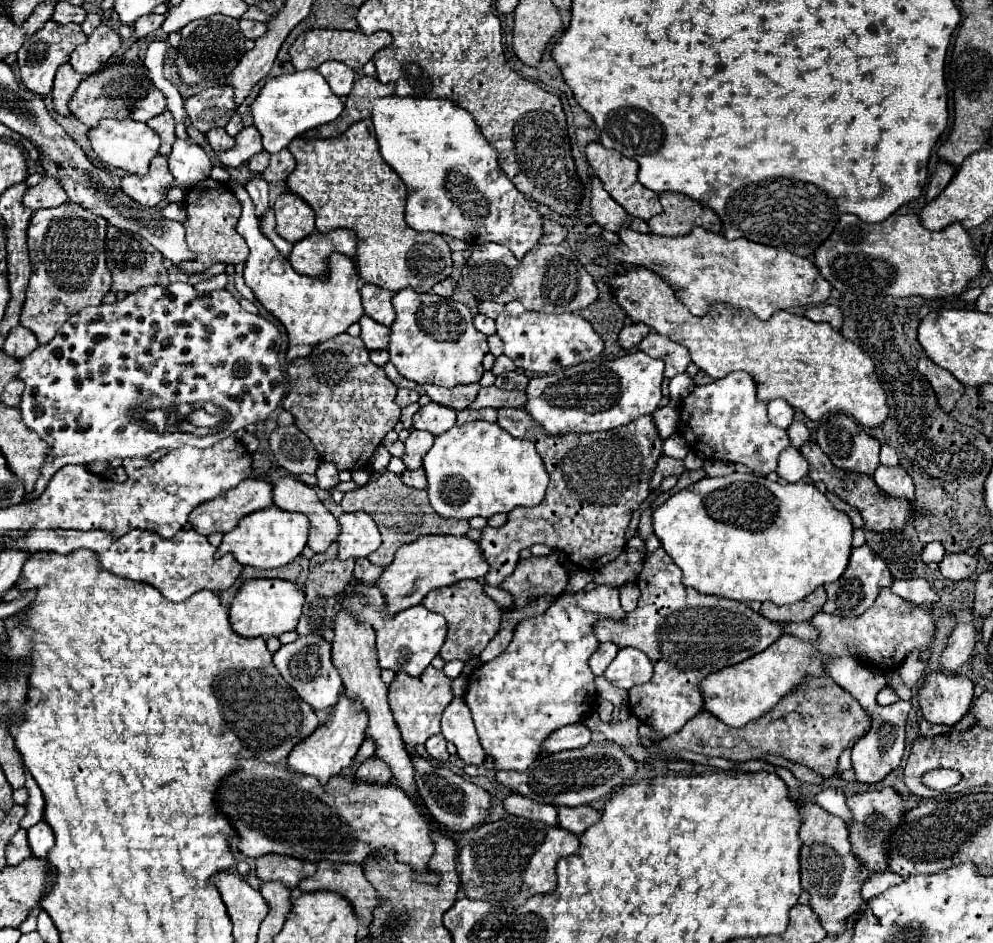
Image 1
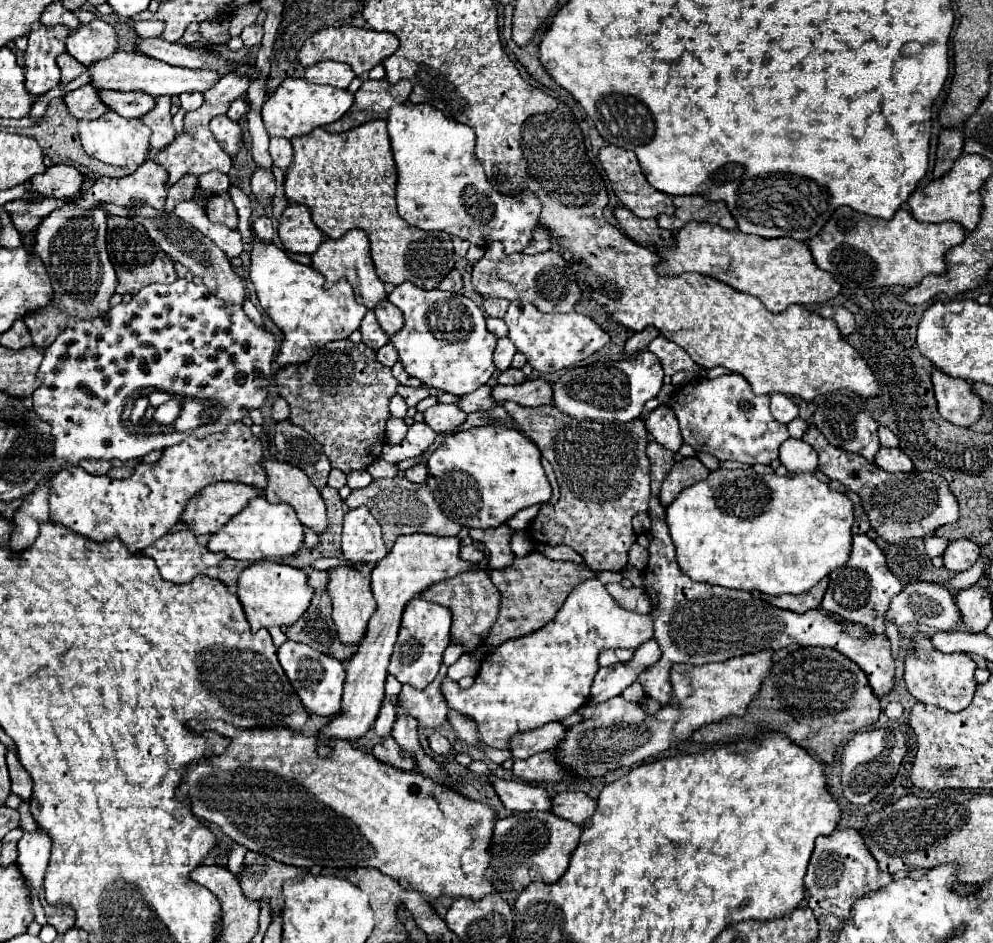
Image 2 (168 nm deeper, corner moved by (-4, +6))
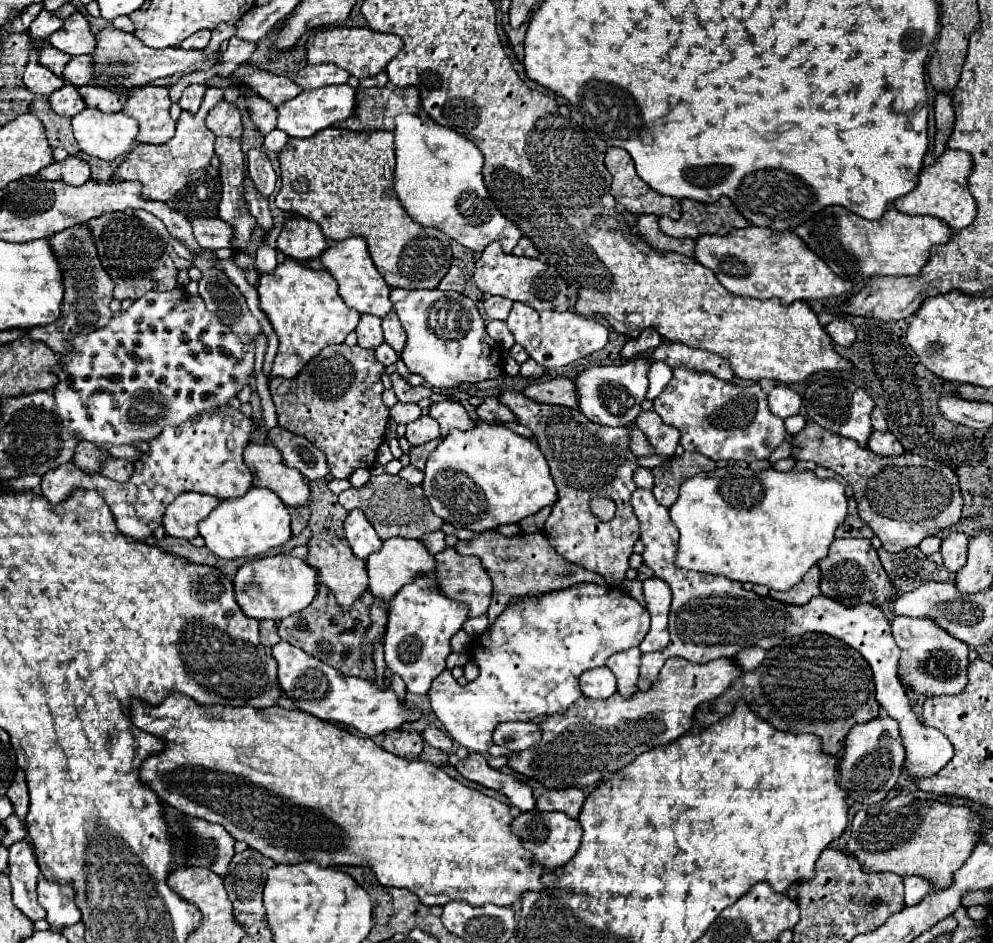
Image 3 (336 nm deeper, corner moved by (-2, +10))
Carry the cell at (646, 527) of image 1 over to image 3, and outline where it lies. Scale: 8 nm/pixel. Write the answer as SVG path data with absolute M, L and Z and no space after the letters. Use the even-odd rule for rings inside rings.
M632 425L630 427L630 449L636 457L646 457L646 455L654 455L654 449L648 445L648 439L644 437L644 433Z

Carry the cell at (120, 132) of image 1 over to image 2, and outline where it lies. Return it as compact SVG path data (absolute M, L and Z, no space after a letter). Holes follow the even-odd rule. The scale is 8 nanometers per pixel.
M108 111L94 121L80 121L78 127L80 127L80 139L84 151L102 163L126 167L130 161L134 161L136 165L142 165L148 157L150 129L140 119L126 119L114 111Z

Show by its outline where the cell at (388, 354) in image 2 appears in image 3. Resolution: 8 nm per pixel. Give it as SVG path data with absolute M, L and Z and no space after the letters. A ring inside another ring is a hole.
M382 343L382 345L376 349L376 359L378 359L384 367L392 367L392 365L398 361L398 353L392 351L388 343Z

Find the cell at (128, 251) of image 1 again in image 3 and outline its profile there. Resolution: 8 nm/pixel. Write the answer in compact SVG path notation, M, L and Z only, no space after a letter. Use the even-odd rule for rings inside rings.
M104 213L102 217L86 223L92 229L94 245L98 249L98 257L114 281L114 299L140 299L144 293L152 289L170 291L176 287L176 265L166 253L162 237L140 219L132 219L132 213Z

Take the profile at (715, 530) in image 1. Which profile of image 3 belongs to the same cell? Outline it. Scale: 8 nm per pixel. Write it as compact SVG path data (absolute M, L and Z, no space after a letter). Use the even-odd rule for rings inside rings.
M726 467L698 473L680 485L670 517L680 531L676 565L786 591L828 555L834 531L846 517L844 485L818 479L814 471L752 471Z

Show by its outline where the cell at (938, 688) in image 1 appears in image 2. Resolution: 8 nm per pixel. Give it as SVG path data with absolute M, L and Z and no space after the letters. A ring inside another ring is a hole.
M926 633L914 635L914 641L906 653L906 671L904 671L904 681L908 691L916 697L920 703L932 703L938 705L946 711L962 711L972 703L972 695L976 689L976 663L966 655L966 653L954 653L954 655L944 655L936 651L930 645L930 639Z

